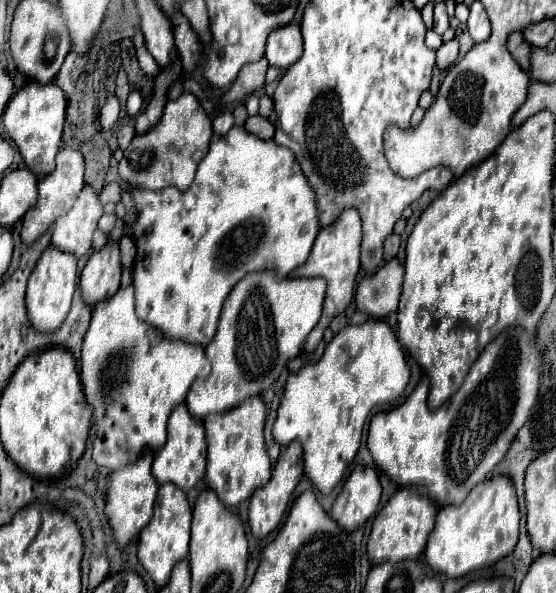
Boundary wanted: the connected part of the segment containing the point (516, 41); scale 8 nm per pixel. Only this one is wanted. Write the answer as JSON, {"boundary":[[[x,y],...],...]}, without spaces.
{"boundary":[[[522,32],[510,34],[510,38],[508,38],[508,50],[516,58],[516,62],[520,62],[520,66],[524,70],[530,70],[530,52],[532,52],[532,46],[528,46],[528,42],[524,40]]]}

